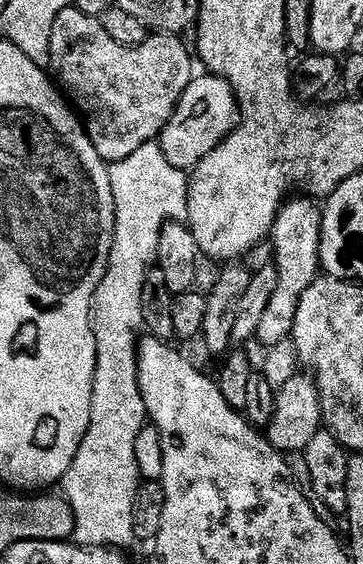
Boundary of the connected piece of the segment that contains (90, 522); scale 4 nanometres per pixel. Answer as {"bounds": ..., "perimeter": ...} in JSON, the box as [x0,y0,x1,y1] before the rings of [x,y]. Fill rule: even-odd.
{"bounds":[62,141,189,548],"perimeter":[[[159,141],[142,144],[126,160],[111,163],[108,175],[114,192],[116,223],[108,267],[92,301],[96,371],[90,428],[78,448],[78,456],[74,456],[74,464],[66,472],[62,494],[74,512],[76,527],[72,538],[76,545],[128,548],[134,542],[134,496],[142,481],[138,460],[134,460],[134,440],[138,440],[138,432],[149,421],[138,388],[136,359],[138,335],[144,324],[142,288],[156,262],[162,228],[170,220],[187,219],[189,175],[166,160]]]}

